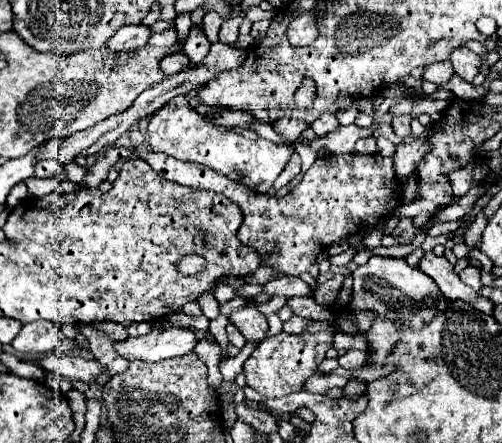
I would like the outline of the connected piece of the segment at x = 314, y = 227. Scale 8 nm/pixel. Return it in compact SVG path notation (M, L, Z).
M139 146L137 156L151 162L151 166L167 180L221 192L227 198L235 198L237 206L243 212L243 224L237 230L237 238L245 246L255 248L261 256L261 268L245 278L245 282L249 284L265 284L273 280L273 270L281 270L293 276L309 272L319 252L325 252L331 244L345 240L353 234L367 232L389 212L395 212L401 198L393 160L381 154L353 152L317 158L315 164L305 172L303 180L277 202L269 202L269 196L247 190L247 186L231 182L231 178L217 174L207 166L199 166L195 162L181 162L165 154L155 154L147 150L147 146Z

